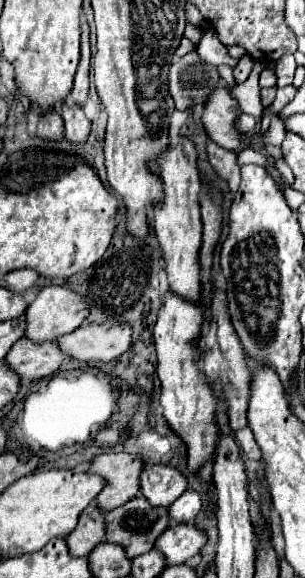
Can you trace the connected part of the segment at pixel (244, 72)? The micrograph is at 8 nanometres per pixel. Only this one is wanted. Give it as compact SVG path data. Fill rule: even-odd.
M245 54L238 61L238 65L234 67L234 79L236 79L236 83L244 83L248 79L252 71L252 65L254 65L254 61L252 61L252 58L248 54Z

